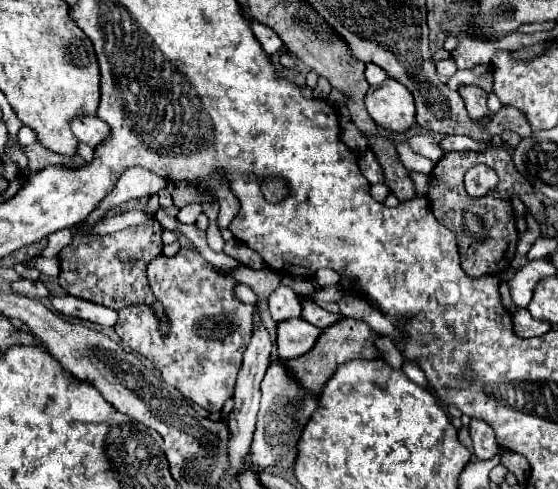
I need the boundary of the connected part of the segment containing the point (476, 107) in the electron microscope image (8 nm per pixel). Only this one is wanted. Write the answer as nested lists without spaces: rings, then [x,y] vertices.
[[[460,86],[458,88],[470,118],[480,120],[486,116],[486,92],[480,86]]]

